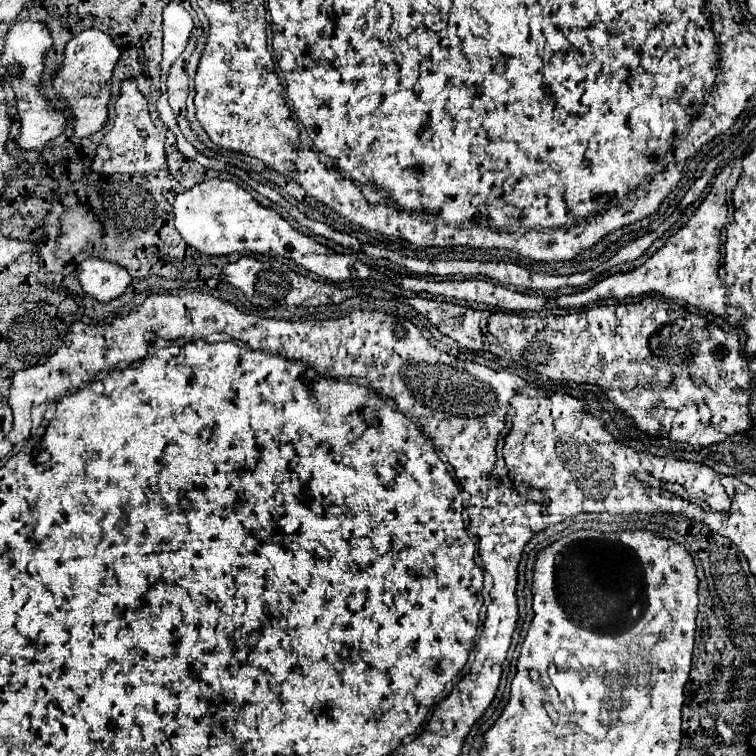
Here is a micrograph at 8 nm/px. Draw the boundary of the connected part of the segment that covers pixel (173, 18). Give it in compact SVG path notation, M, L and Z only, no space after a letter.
M169 2L163 10L163 62L161 62L163 78L167 76L173 60L183 52L191 30L193 30L191 14L181 4Z

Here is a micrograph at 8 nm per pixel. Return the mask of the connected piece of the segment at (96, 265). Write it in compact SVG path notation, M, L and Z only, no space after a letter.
M89 258L81 266L83 266L79 276L81 286L91 298L99 302L111 302L113 298L121 296L131 284L131 276L119 264Z

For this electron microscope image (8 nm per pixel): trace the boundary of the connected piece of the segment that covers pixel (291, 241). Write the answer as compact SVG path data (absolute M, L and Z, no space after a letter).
M223 180L201 182L175 198L173 212L175 212L175 228L181 234L181 238L193 250L203 254L223 256L233 252L253 252L253 254L283 256L297 262L305 270L311 270L317 276L333 280L335 283L343 282L343 278L363 280L371 277L371 268L367 268L353 256L337 254L331 248L315 242L313 238L299 234L279 214L275 214L271 208L263 208L247 190L243 190L235 182L223 182Z

